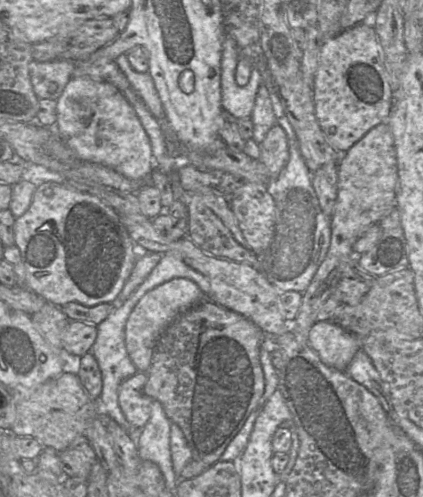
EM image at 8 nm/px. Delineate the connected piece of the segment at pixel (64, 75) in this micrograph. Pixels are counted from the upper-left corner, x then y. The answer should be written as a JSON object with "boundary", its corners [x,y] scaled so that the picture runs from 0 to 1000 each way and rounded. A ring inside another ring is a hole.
{"boundary":[[[139,119],[109,125],[76,121],[69,129],[69,151],[85,193],[92,199],[135,201],[154,171],[170,155],[182,125],[170,119]],[[118,165],[135,169],[130,185],[113,181]]]}

